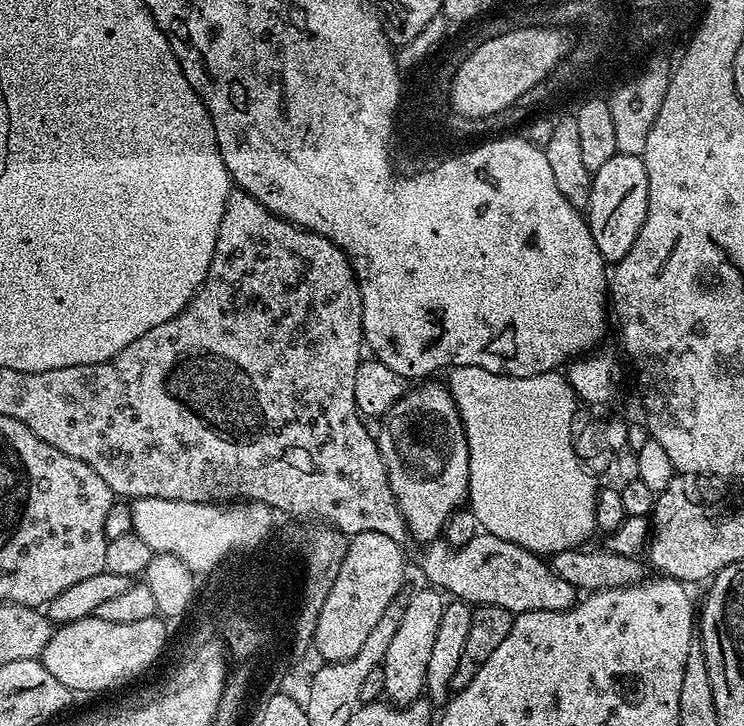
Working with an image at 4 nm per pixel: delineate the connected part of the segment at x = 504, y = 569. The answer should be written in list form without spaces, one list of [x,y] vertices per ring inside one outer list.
[[[481,531],[466,546],[454,548],[447,540],[437,538],[427,545],[428,548],[420,556],[420,568],[429,585],[443,590],[449,597],[465,601],[473,606],[489,604],[490,606],[502,606],[513,614],[521,612],[533,612],[534,610],[566,610],[577,603],[578,590],[566,582],[556,571],[551,563],[543,555],[532,552],[528,548],[518,546],[509,540],[503,540],[492,536],[486,531]]]

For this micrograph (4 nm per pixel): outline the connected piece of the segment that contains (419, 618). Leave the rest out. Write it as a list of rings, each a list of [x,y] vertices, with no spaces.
[[[423,587],[412,597],[407,597],[402,610],[402,622],[398,622],[398,630],[386,650],[382,665],[384,696],[396,706],[413,704],[415,700],[421,699],[426,682],[426,665],[434,647],[434,638],[438,634],[438,625],[442,623],[445,597],[435,587]]]

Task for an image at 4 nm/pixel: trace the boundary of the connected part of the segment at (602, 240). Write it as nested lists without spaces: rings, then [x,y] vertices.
[[[616,151],[604,165],[598,166],[598,170],[592,173],[586,209],[590,234],[594,234],[594,242],[605,262],[615,262],[630,254],[630,246],[634,246],[634,238],[638,238],[642,222],[646,222],[647,209],[648,179],[644,157]]]

